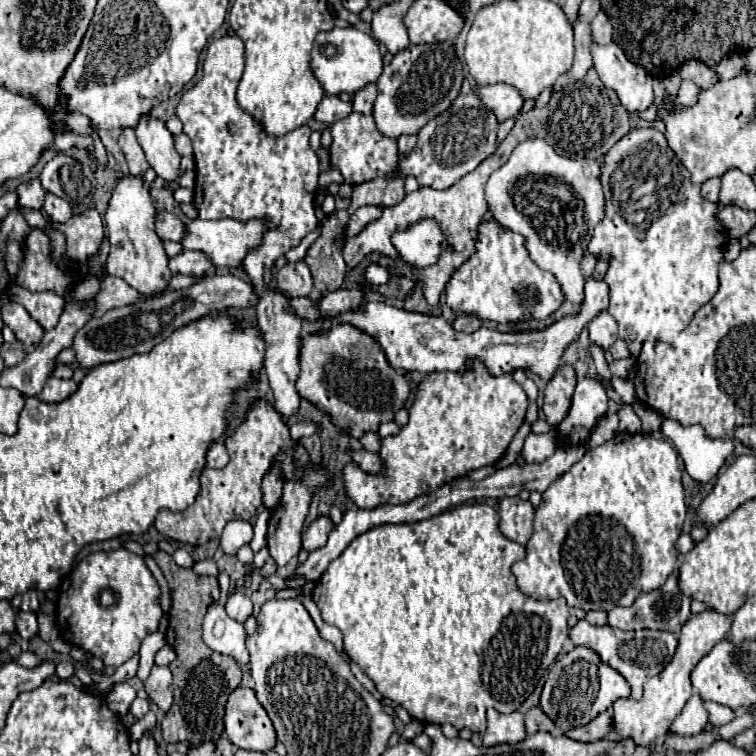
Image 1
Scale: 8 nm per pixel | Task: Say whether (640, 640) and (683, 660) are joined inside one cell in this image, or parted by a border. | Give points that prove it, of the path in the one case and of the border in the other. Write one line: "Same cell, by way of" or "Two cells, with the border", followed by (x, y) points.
Two cells, with the border (639, 700), (643, 697), (644, 683), (650, 677), (655, 677), (658, 673), (661, 673), (674, 658), (678, 648), (677, 634)

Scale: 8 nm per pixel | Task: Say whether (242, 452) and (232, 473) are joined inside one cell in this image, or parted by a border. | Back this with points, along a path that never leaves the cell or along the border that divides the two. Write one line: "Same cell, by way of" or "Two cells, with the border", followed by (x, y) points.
Same cell, by way of (239, 464)

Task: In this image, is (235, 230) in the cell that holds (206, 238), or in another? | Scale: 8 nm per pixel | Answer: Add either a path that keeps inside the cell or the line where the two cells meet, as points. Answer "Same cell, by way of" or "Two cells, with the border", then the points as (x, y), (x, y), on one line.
Same cell, by way of (223, 225)

